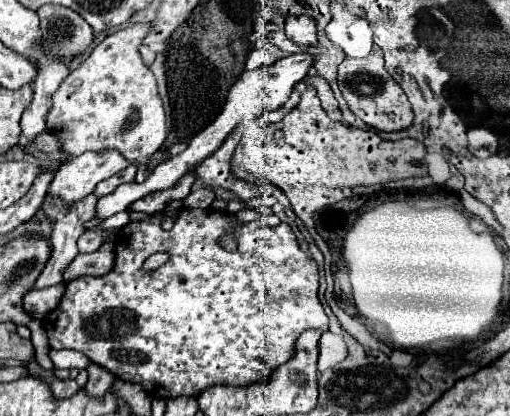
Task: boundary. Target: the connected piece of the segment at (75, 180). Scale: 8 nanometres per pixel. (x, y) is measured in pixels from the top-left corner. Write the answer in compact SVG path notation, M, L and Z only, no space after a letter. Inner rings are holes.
M91 151L83 153L57 169L47 195L59 197L67 207L73 207L79 199L91 195L103 179L113 177L127 165L117 151L105 151L101 155Z

